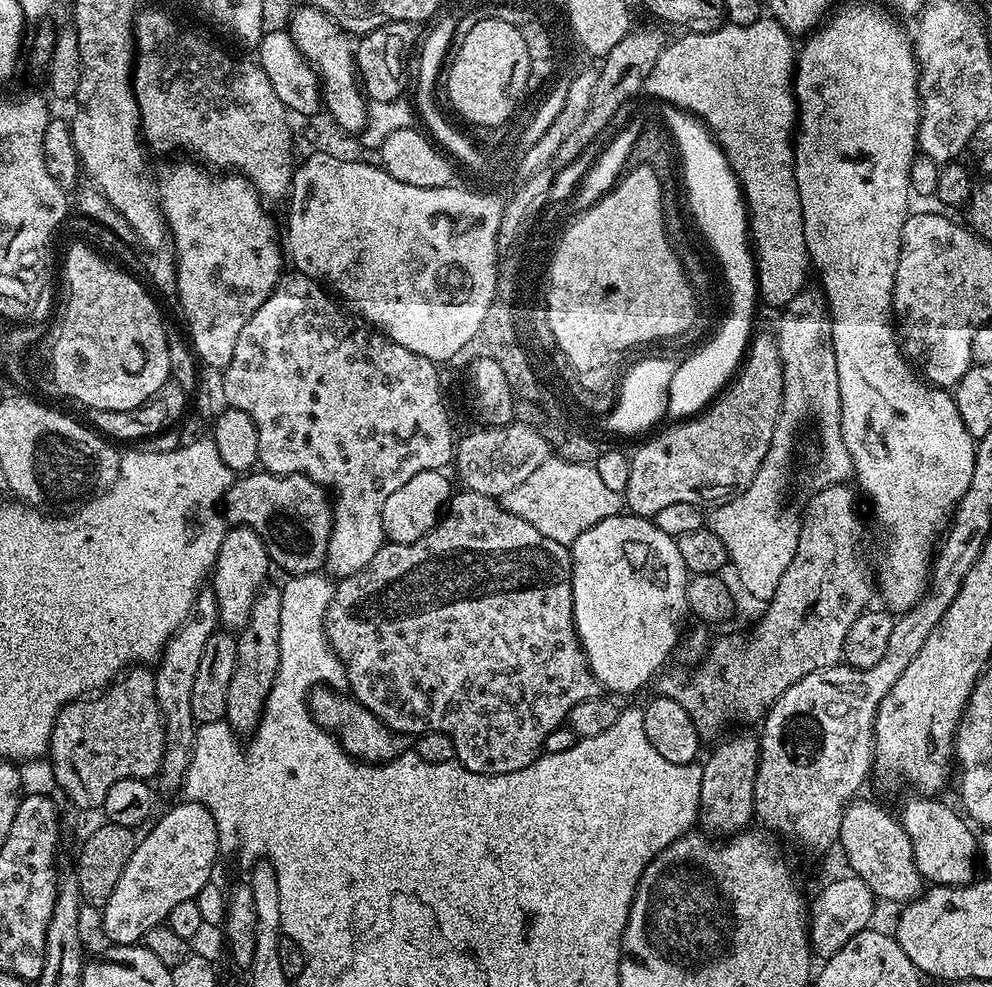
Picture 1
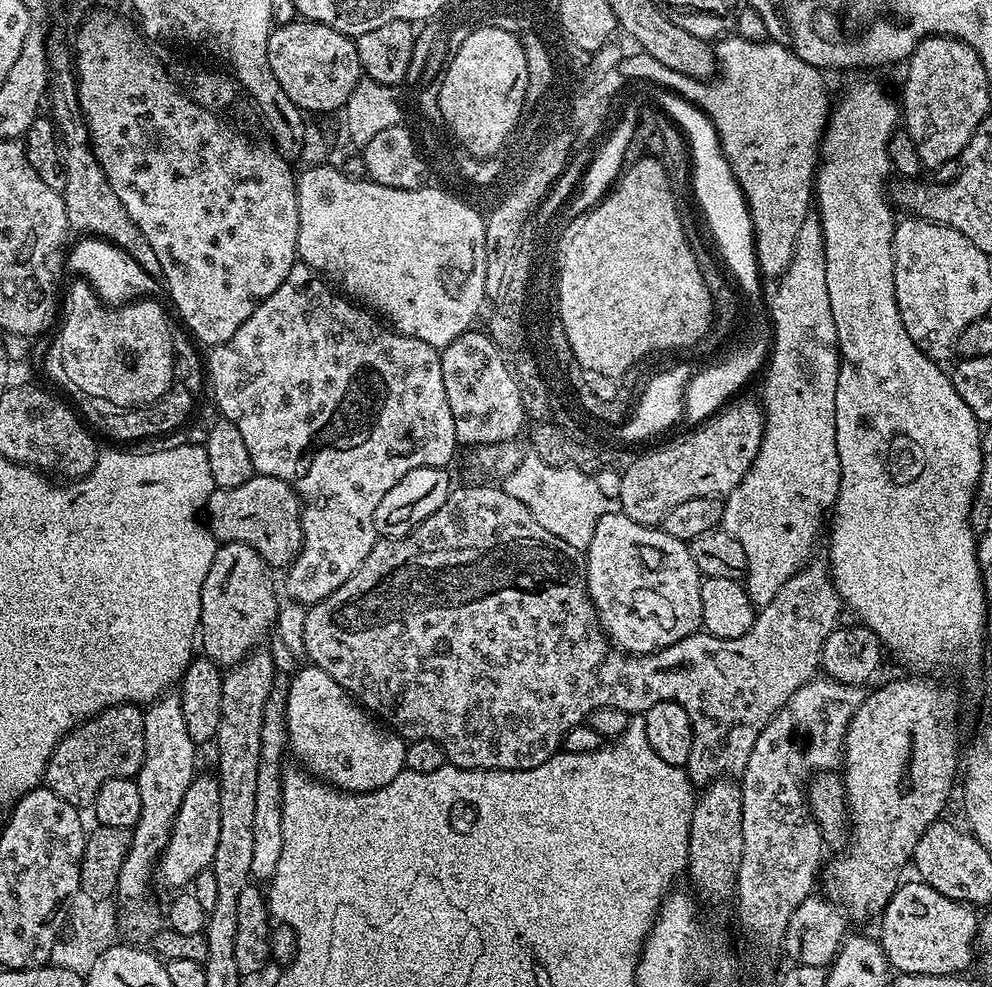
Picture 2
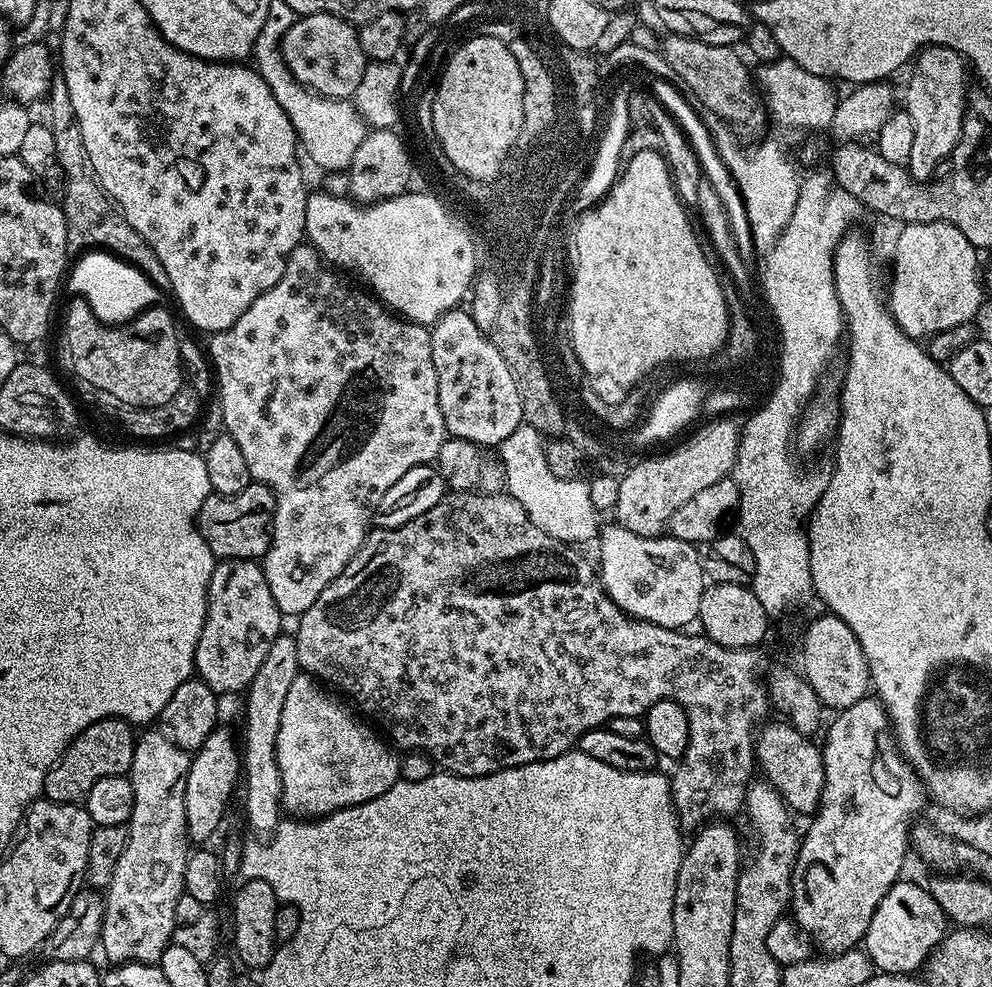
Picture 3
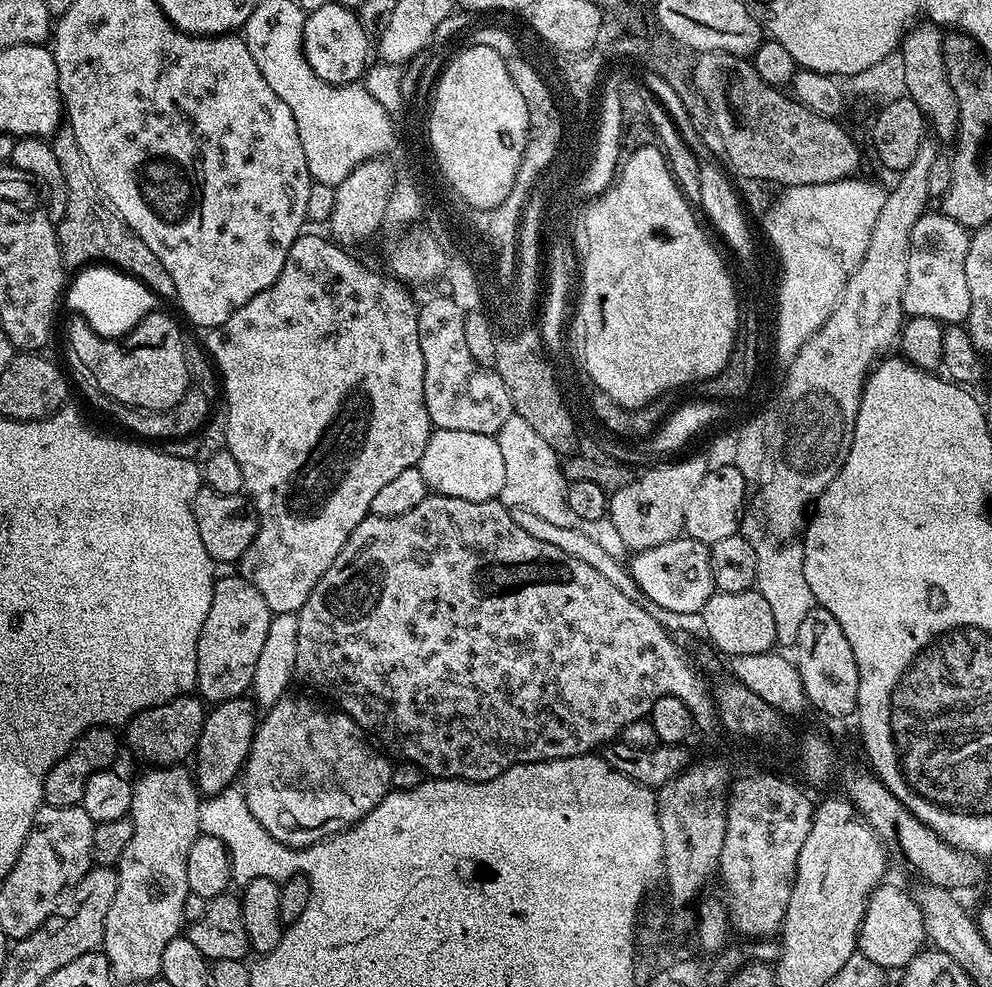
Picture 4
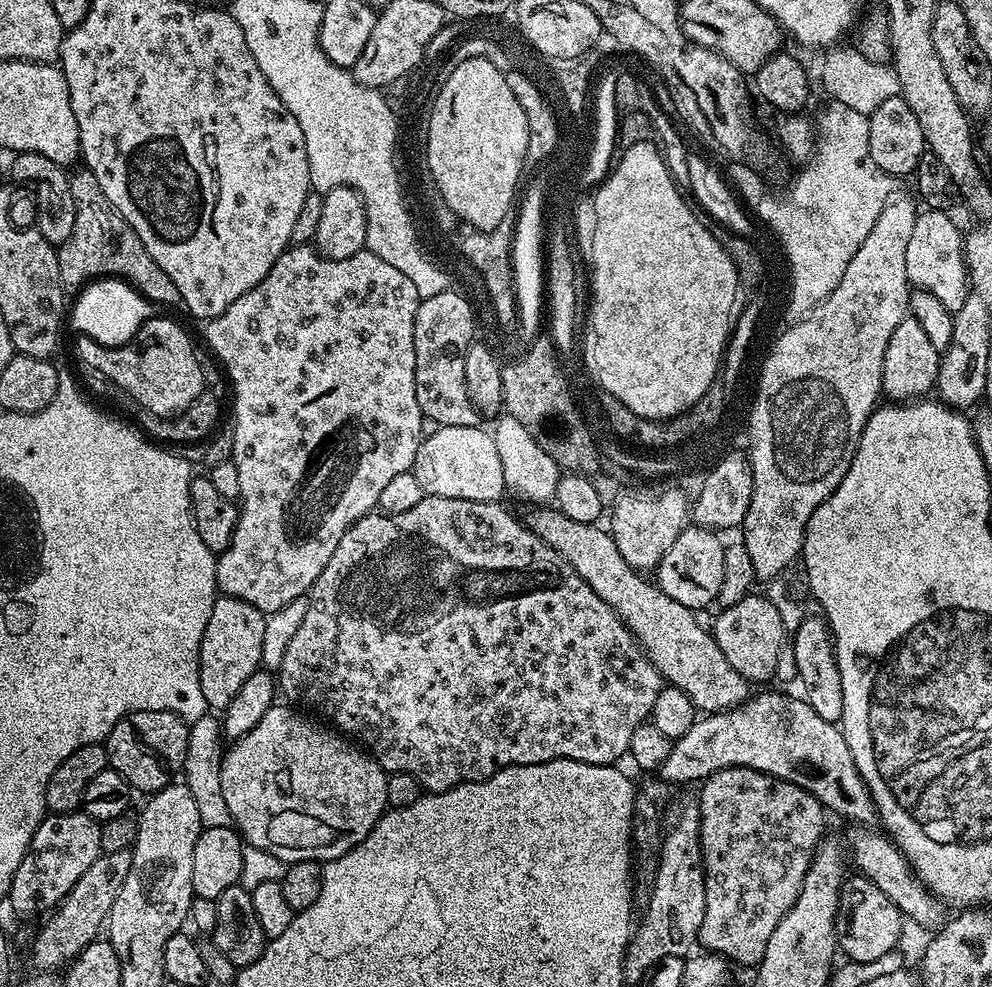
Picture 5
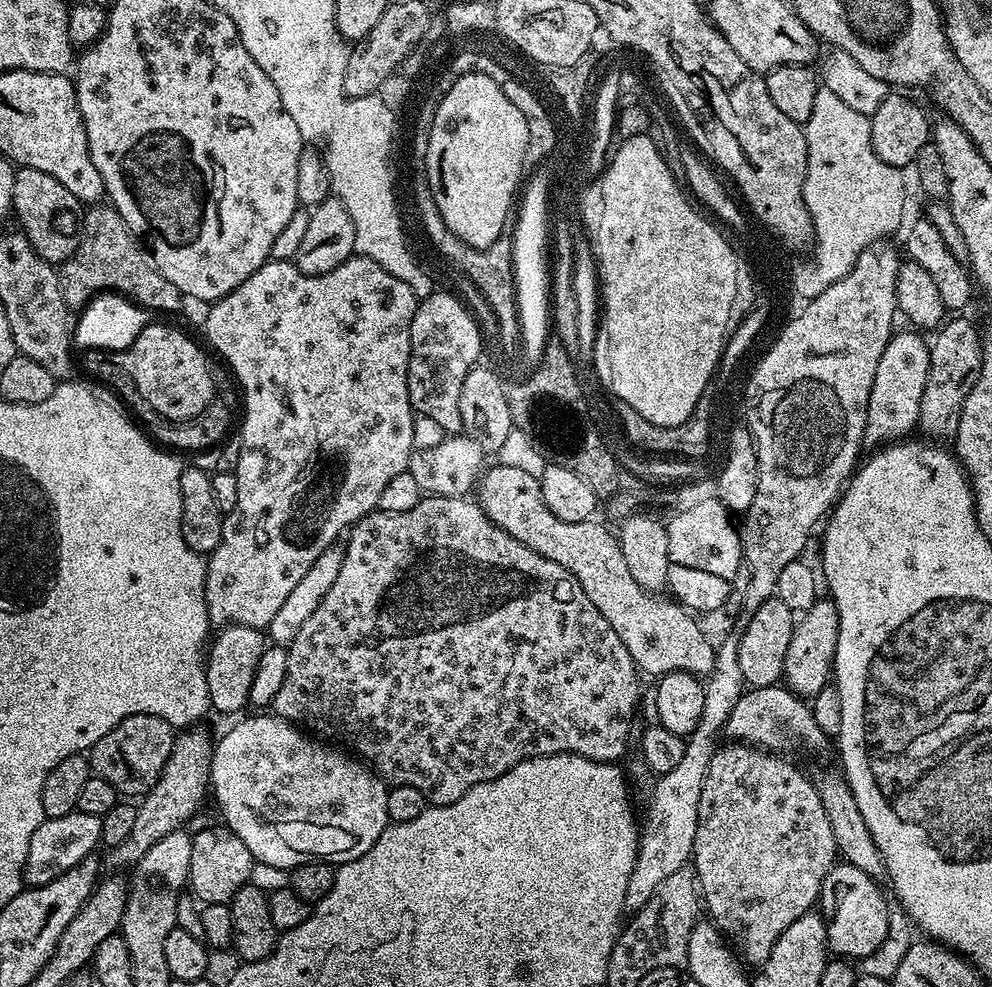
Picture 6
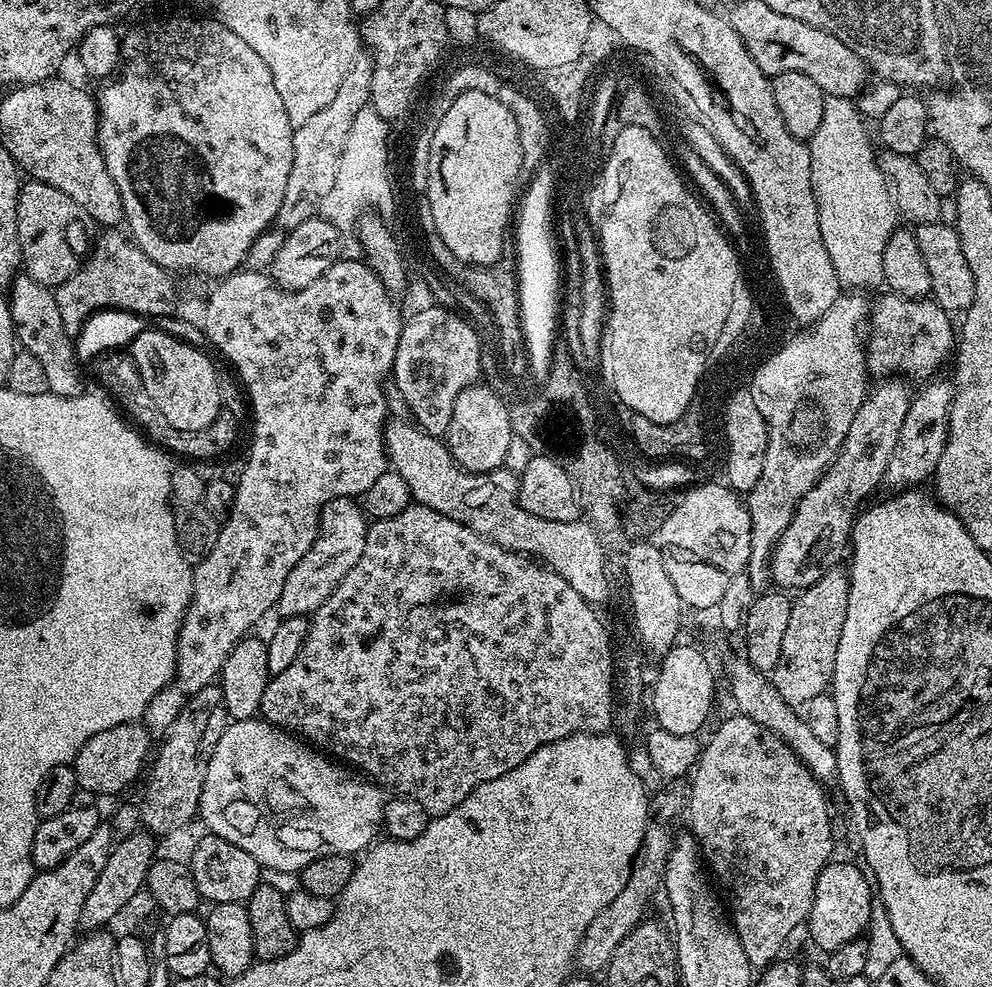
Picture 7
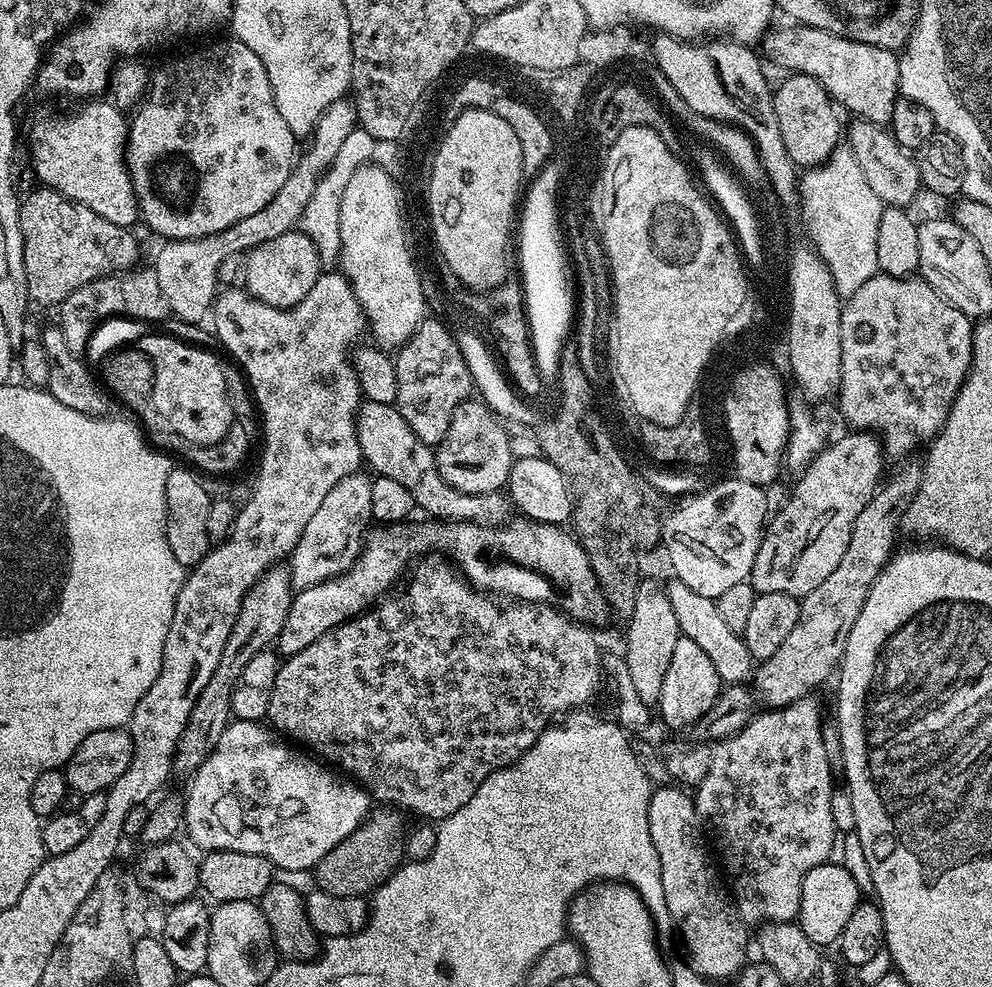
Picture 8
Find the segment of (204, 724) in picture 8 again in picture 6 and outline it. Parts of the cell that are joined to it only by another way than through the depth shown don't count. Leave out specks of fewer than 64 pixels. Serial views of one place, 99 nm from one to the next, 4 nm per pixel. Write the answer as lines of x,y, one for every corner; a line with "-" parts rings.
204,726
186,728
177,735
158,782
139,801
134,830
130,830
130,835
126,837
126,842
122,842
122,846
107,849
108,864
112,870
131,869
143,858
146,850
154,846
154,842
162,842
166,834
181,831
185,827
184,823
199,810
204,795
209,795
214,736
202,727

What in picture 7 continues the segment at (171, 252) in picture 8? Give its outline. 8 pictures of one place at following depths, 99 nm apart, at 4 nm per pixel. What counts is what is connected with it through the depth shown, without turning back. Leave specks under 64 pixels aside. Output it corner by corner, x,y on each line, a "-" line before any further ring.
367,55
357,56
356,61
346,70
346,78
338,85
338,94
322,106
316,114
312,114
301,125
294,128
294,162
290,170
290,182
286,182
286,194
282,197
282,206
274,221
275,227
281,230
291,230
302,226
310,217
320,212
326,194
333,187
337,177
342,150
345,149
346,138
354,123
354,118
364,108
369,107
370,78
372,77
372,62

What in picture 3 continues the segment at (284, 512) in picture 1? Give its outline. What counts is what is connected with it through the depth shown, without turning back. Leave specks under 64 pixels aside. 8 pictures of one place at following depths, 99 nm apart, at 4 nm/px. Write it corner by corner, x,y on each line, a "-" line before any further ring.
250,483
246,490
238,490
233,496
209,494
202,502
196,516
196,527
200,529
206,546
220,560
259,561
266,554
272,541
272,515
276,509
274,494
265,484

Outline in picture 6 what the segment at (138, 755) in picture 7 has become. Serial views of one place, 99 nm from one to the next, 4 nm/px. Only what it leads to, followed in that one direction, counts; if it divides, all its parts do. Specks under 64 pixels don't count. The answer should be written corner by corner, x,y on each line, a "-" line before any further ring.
134,714
130,718
118,722
118,726
114,726
114,730
110,730
110,734
102,734
102,738
98,738
98,742
90,749
93,773
101,776
106,782
110,782
110,786
114,786
117,793
124,795
125,792
128,795
125,797
128,798
143,798
158,782
158,778
170,758
176,738
177,733
162,718
158,718
154,714

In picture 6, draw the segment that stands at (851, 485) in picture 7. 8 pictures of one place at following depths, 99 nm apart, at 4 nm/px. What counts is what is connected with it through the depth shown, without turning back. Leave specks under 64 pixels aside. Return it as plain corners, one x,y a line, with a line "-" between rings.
900,330
893,331
890,339
888,339
888,345
886,350
882,354
882,358
878,358
878,370
874,374
874,386
870,386
870,402
868,403
868,413
866,414
866,422
868,425
864,427
864,444
870,446
870,444
876,444
872,446
883,446
889,442
898,442
904,437
909,435
908,432
915,429
918,425
918,414
920,413
920,403
922,402
922,390
926,390
926,374
930,370
930,354
928,349
930,347
927,339
923,340
921,333
916,330
907,330
908,332
900,332

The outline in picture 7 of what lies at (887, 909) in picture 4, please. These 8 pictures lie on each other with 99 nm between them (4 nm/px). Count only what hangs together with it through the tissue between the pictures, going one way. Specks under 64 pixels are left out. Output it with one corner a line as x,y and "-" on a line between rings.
829,862
818,874
818,882
814,886
814,902
806,921
806,929
812,935
812,940
821,948
824,954
838,950
838,946
846,946
846,942
863,937
870,922
870,902
874,888
867,884
862,867
852,864
836,864

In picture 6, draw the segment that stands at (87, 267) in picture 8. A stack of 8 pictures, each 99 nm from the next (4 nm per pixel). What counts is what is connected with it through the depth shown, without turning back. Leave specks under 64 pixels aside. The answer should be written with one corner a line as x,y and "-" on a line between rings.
16,168
12,199
14,220
20,223
17,224
19,231
23,232
30,246
34,246
36,253
54,266
59,266
70,259
74,247
73,237
63,236
56,229
56,212
64,212
67,208
77,207
77,204
74,194
70,194
70,190
66,190
66,186
58,182
58,178
50,178
50,174
42,170

